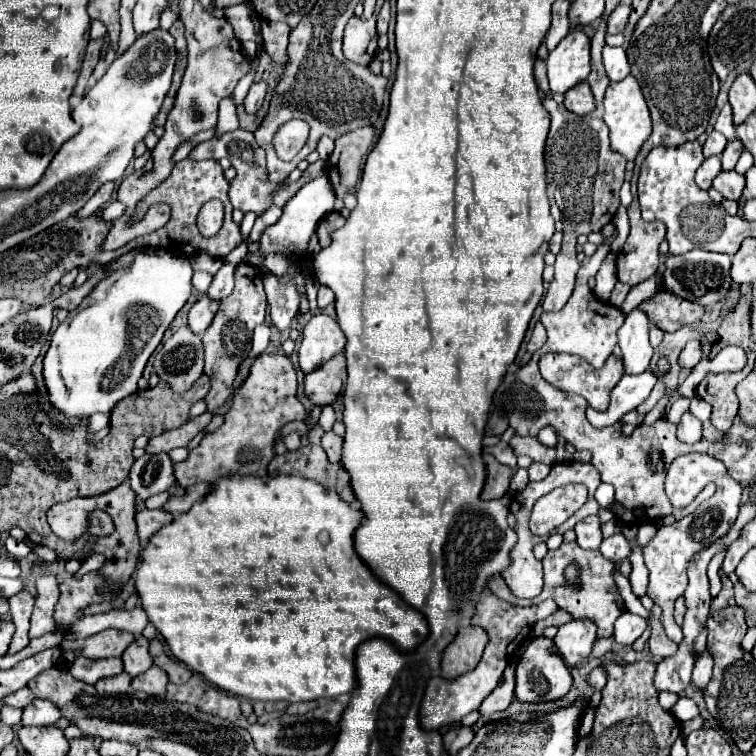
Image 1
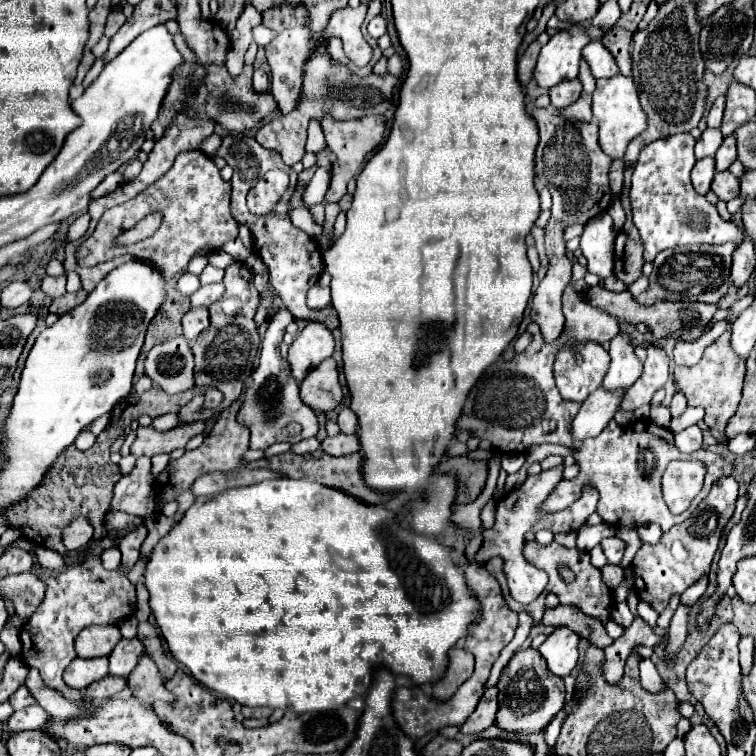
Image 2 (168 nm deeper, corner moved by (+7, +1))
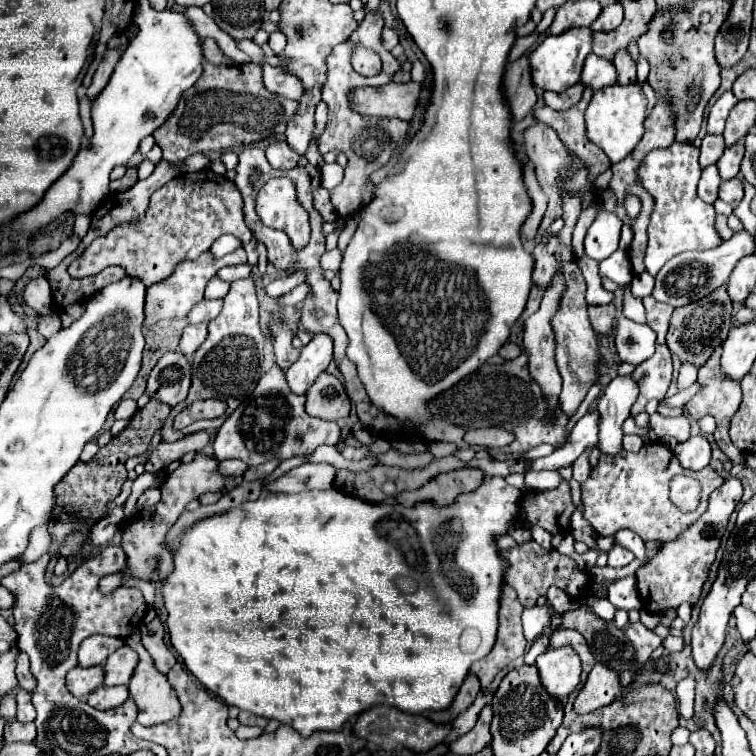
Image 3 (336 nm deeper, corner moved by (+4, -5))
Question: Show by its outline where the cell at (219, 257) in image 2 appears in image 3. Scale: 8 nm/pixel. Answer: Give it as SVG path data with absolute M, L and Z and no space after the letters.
M237 264L237 266L225 266L221 268L219 272L219 278L221 280L227 280L227 282L235 282L239 278L245 278L251 274L251 266L249 264Z

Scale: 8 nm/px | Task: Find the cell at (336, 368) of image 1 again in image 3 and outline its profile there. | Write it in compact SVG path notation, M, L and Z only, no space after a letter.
M327 372L319 374L319 378L307 390L305 396L307 396L305 410L315 418L339 420L349 416L351 402L347 398L347 392L343 390L343 384Z

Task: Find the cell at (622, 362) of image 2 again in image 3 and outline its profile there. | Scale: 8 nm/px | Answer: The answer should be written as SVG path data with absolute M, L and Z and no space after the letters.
M631 376L613 378L609 386L597 398L597 410L601 412L599 424L599 444L597 448L605 454L617 454L621 450L623 422L631 416L631 404L639 394L639 386Z

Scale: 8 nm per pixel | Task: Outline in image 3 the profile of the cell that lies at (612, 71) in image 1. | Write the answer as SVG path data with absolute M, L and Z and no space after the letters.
M589 54L583 66L581 82L589 84L593 90L599 90L617 82L617 70L613 62L607 62L605 58L599 58L597 54Z

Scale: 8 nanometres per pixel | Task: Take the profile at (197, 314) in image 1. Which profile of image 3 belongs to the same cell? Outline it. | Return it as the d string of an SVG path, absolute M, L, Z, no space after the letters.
M207 322L189 324L183 330L183 336L181 336L181 342L179 342L179 352L191 356L203 344L203 340L207 338L207 326L209 326Z

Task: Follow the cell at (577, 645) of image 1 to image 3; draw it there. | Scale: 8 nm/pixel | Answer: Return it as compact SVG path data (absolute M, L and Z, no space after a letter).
M549 646L537 658L537 668L541 672L545 690L557 700L571 694L573 688L579 684L581 660L573 650L573 646L561 646L561 648Z

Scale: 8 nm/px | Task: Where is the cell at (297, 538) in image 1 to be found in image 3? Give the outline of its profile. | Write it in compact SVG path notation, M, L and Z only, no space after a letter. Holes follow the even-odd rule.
M485 476L477 490L461 494L451 506L435 506L431 502L423 502L413 508L369 504L329 488L311 492L305 490L297 494L267 494L229 512L203 518L181 534L181 544L173 552L173 572L167 576L161 588L171 644L183 658L185 668L209 692L227 704L237 706L239 710L295 726L301 736L307 736L315 730L337 730L353 714L375 704L389 704L411 714L421 714L425 710L445 710L461 688L463 678L471 670L471 664L487 656L495 644L499 590L503 572L507 568L507 564L497 556L495 538L513 526L515 518L519 516L521 496L523 492L515 486L509 486L505 478ZM443 552L447 552L447 570L451 570L451 576L455 576L455 584L441 572Z

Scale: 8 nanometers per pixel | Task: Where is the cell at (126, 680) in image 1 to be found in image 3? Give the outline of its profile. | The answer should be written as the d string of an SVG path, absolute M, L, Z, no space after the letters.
M99 686L99 690L93 690L93 692L87 696L87 702L89 702L93 708L109 710L109 708L121 706L127 698L129 698L127 686Z

